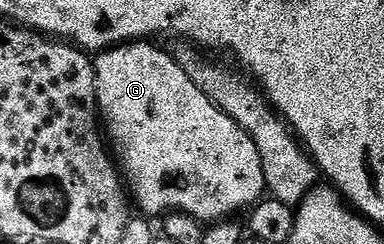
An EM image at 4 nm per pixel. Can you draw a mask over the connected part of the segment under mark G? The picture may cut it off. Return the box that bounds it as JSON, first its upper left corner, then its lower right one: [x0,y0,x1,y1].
[94,41,266,225]

